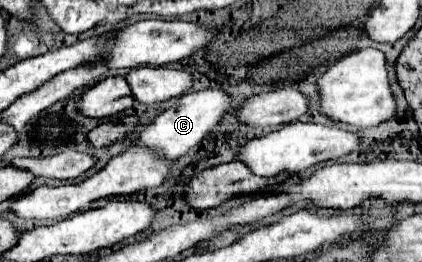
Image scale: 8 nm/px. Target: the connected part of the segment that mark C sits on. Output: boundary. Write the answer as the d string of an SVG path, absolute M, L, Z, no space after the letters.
M218 87L182 95L180 99L176 99L176 103L172 107L168 107L162 115L158 115L152 121L152 125L148 125L140 133L138 145L162 149L168 159L178 159L184 153L188 153L194 145L198 145L216 125L220 125L220 121L226 117L226 113L232 113L234 109L236 109L236 105L232 105L232 95Z

